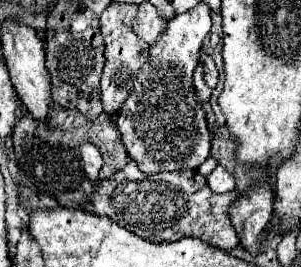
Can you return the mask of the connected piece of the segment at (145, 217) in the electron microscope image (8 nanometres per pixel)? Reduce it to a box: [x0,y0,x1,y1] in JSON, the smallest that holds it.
[81,143,239,251]

